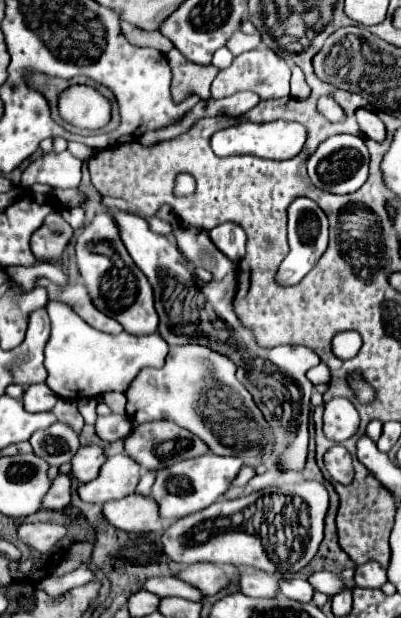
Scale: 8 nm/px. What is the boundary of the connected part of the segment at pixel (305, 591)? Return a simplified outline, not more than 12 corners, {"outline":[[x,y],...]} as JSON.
{"outline":[[285,577],[279,593],[295,601],[311,601],[313,589],[305,579]]}

